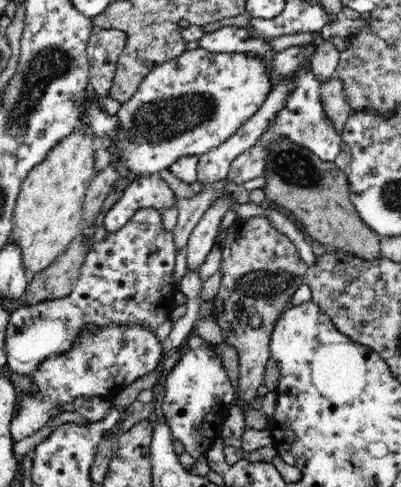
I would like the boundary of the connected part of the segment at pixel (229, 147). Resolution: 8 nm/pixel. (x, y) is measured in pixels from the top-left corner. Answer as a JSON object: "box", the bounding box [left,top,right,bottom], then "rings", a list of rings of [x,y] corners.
{"box":[198,78,294,184],"rings":[[[294,78],[292,80],[284,80],[280,84],[273,86],[267,99],[262,103],[262,106],[248,119],[230,138],[226,139],[218,148],[214,148],[199,158],[198,164],[198,181],[202,184],[205,182],[212,182],[224,178],[229,173],[229,168],[232,162],[245,150],[248,150],[251,146],[258,144],[260,133],[269,127],[269,124],[273,121],[276,111],[279,111],[284,104],[287,97],[289,88],[294,84]]]}

